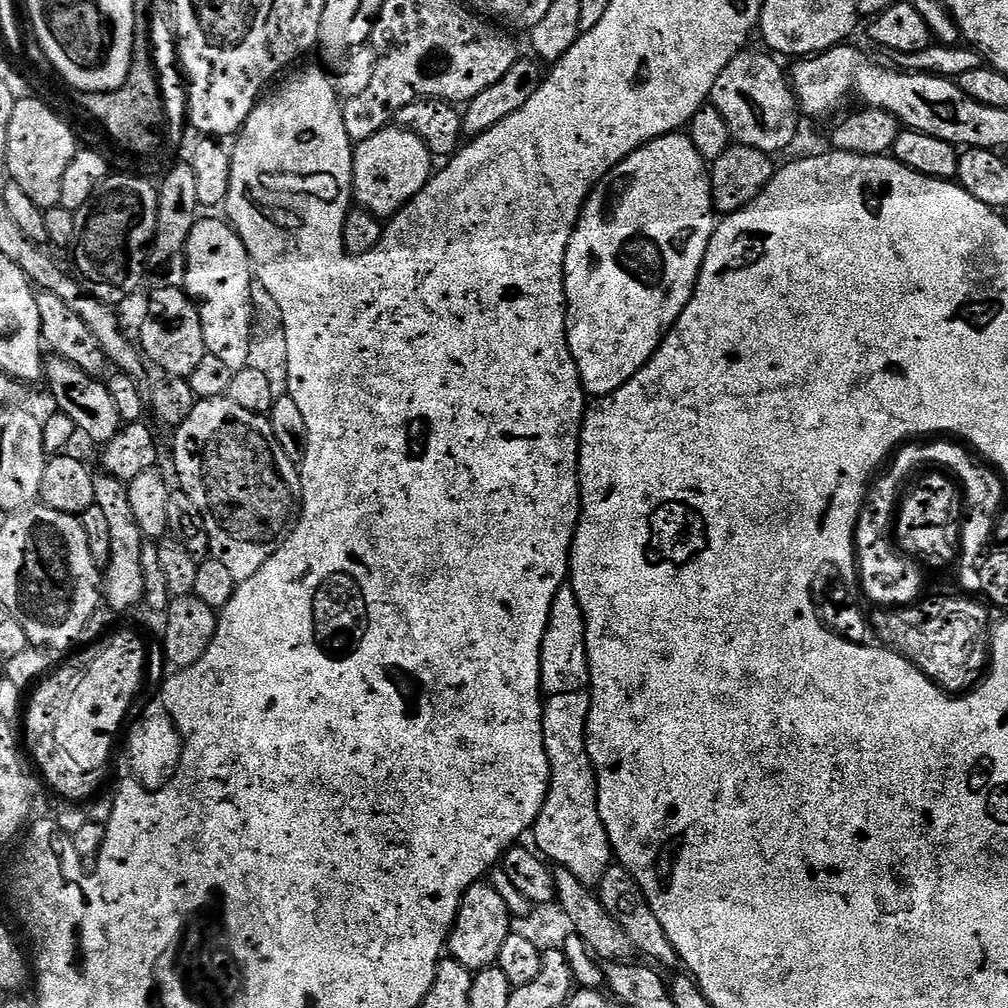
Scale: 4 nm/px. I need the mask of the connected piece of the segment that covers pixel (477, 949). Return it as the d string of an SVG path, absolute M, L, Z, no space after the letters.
M491 883L470 886L462 898L452 933L448 936L446 948L451 959L462 962L462 966L469 970L493 967L502 954L502 942L506 942L509 932L513 931L512 920L513 913L509 912L502 894L498 894Z

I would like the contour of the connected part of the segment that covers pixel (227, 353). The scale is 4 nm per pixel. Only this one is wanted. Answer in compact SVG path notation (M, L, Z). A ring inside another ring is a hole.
M200 218L190 230L190 238L184 244L182 255L186 266L183 291L187 292L200 312L207 355L221 359L226 366L230 366L230 370L235 372L248 367L247 358L250 357L250 344L253 337L254 305L251 286L254 281L254 269L242 238L227 219L204 220Z

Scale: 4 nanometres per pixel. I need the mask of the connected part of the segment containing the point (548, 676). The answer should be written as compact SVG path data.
M566 582L560 587L558 594L554 594L546 634L542 638L540 687L543 695L550 697L554 694L582 692L589 687L589 684L586 626L584 625L582 606L574 594L571 583Z

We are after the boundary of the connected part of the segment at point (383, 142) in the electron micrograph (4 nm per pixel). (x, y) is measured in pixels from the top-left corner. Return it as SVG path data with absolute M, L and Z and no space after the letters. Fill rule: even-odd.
M389 126L378 134L359 141L355 145L356 153L352 156L352 192L356 195L355 203L365 212L377 218L391 218L417 196L434 175L434 157L429 148L414 134L410 134L399 126Z

